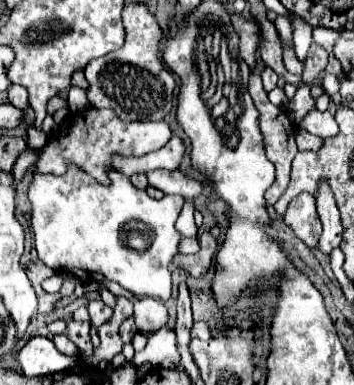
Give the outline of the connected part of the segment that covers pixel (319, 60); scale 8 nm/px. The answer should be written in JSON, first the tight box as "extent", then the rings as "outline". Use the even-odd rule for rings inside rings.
{"extent":[303,44,327,86],"outline":[[[311,44],[307,58],[303,60],[303,82],[309,86],[317,86],[317,74],[323,72],[327,66],[327,52],[317,44]]]}

